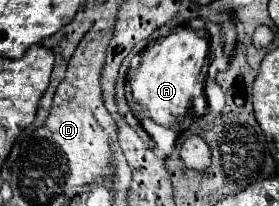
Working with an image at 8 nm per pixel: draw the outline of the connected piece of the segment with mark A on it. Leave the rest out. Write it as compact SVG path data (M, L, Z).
M190 26L178 28L166 38L156 40L142 56L142 64L130 74L132 96L144 106L144 112L162 126L172 126L190 112L192 100L202 94L198 78L206 64L210 40L206 30L194 30Z

